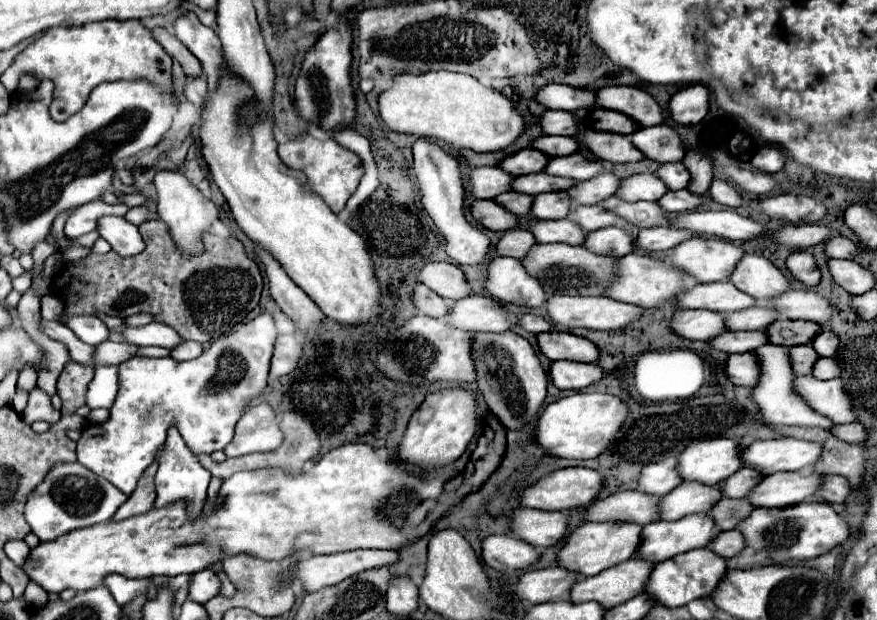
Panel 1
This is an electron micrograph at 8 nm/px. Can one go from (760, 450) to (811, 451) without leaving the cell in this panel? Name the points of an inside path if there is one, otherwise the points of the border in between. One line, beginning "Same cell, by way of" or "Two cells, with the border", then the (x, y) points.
Same cell, by way of (807, 456)

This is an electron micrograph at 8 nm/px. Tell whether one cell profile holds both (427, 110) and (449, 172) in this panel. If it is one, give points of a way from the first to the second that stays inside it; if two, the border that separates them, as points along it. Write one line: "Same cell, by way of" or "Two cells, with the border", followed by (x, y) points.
Two cells, with the border (418, 138), (426, 137), (428, 139), (433, 139), (433, 141), (437, 141), (441, 144)

